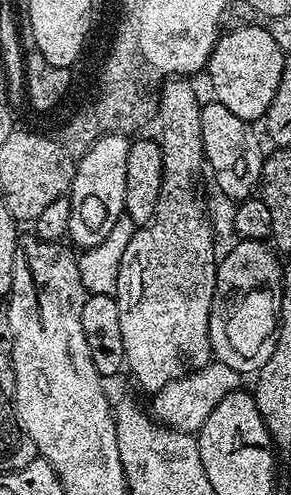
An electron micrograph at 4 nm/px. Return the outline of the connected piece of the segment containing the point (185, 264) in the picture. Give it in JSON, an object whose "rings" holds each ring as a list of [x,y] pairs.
{"rings":[[[172,76],[160,83],[157,91],[157,117],[159,116],[159,133],[157,139],[159,147],[163,150],[163,181],[161,182],[161,194],[157,198],[157,210],[148,224],[138,225],[129,238],[129,246],[125,246],[125,254],[121,258],[121,270],[117,278],[117,299],[119,301],[119,313],[121,314],[121,338],[125,342],[125,354],[127,355],[126,367],[135,374],[136,380],[144,390],[151,394],[158,394],[162,388],[180,376],[191,373],[195,369],[203,368],[211,363],[211,343],[209,342],[209,310],[215,293],[215,269],[217,267],[217,252],[215,256],[215,232],[211,229],[211,220],[203,216],[203,200],[199,197],[199,175],[205,169],[205,157],[203,154],[203,139],[201,138],[201,99],[195,93],[195,88],[190,84],[190,79],[182,76]]]}

